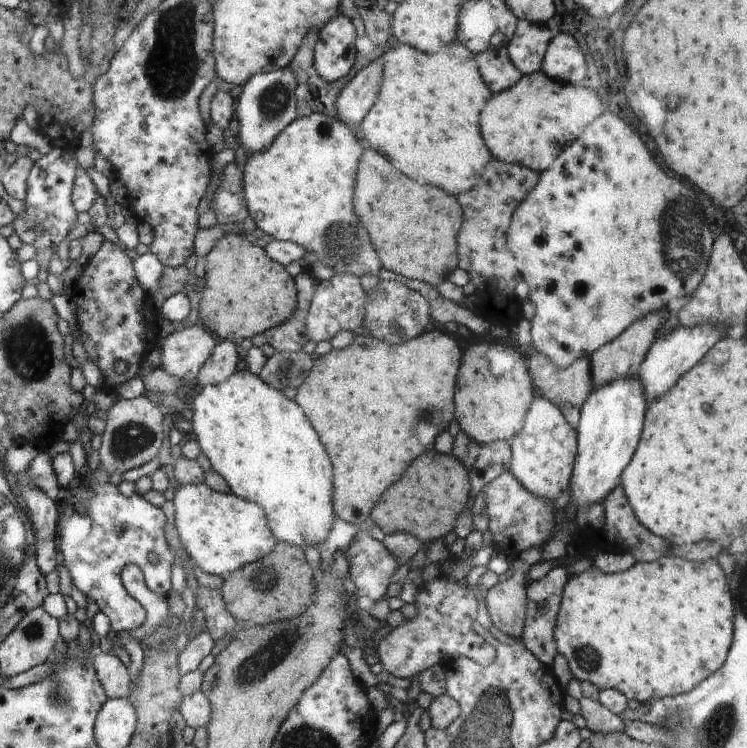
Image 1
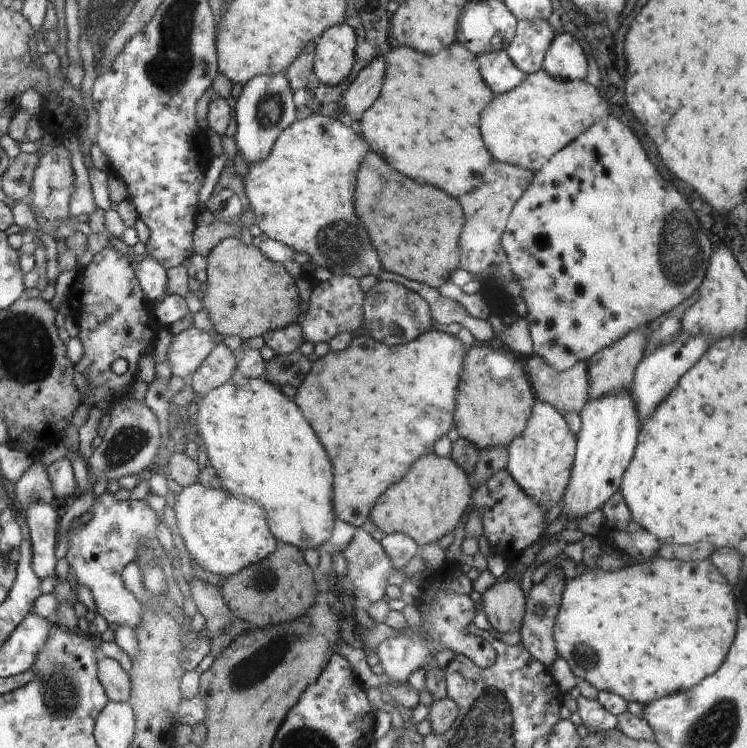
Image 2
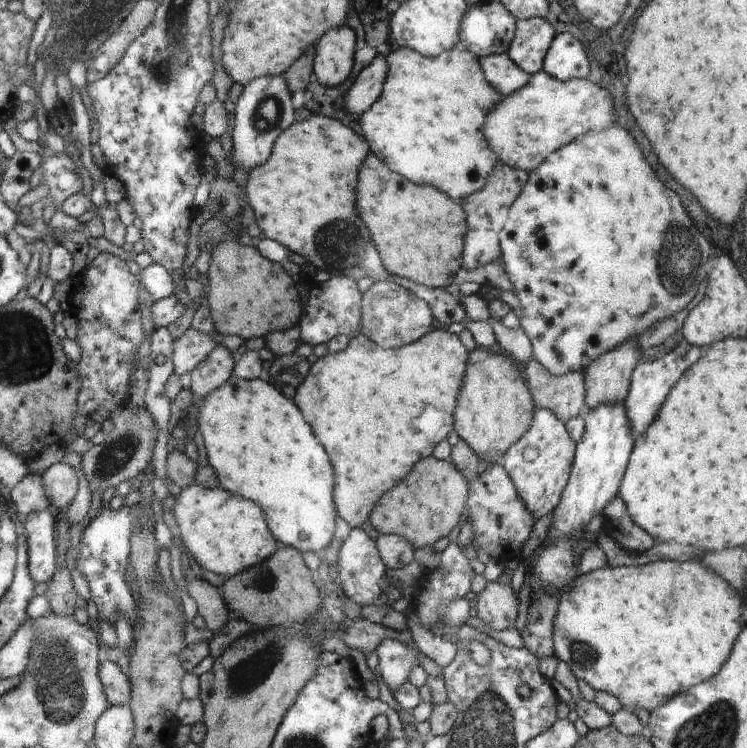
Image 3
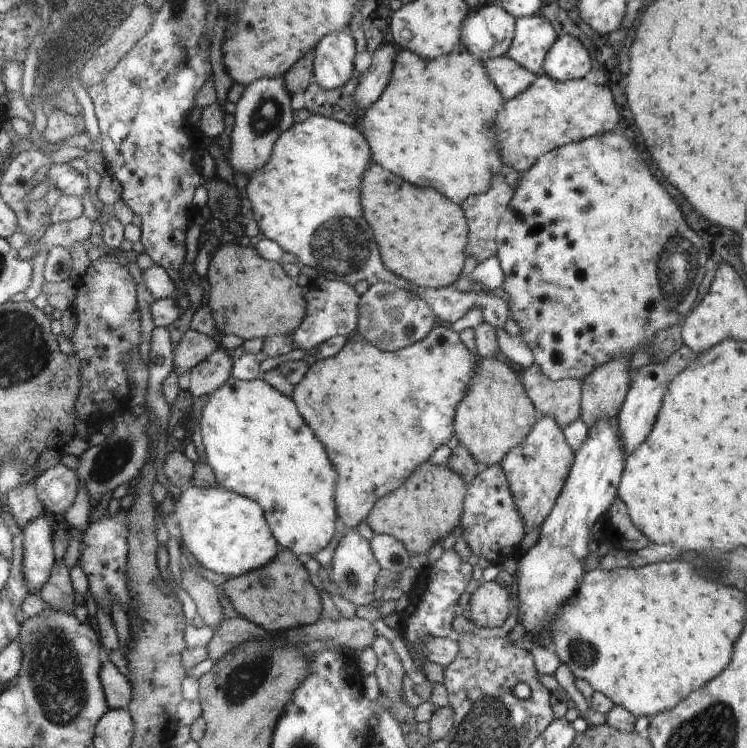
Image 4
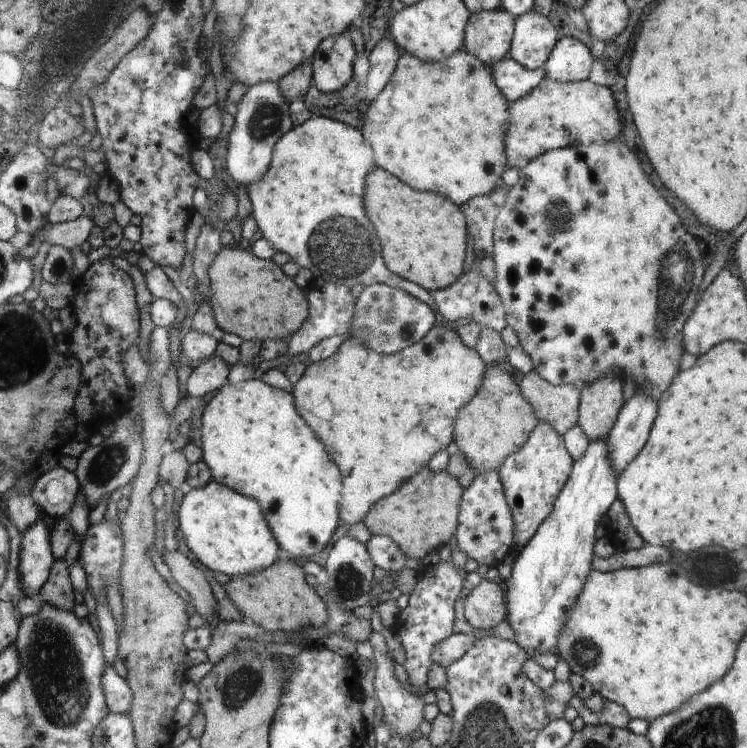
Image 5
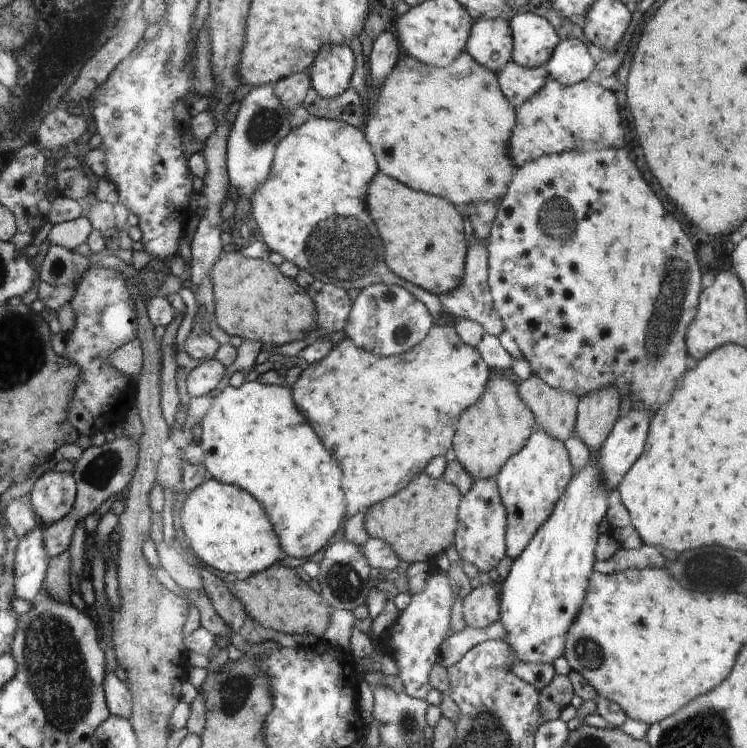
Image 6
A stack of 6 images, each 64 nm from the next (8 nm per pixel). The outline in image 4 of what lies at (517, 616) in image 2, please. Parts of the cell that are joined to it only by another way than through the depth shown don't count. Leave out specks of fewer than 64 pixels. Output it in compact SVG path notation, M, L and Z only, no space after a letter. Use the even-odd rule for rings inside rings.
M483 582L471 595L466 617L479 627L502 627L508 618L508 586Z

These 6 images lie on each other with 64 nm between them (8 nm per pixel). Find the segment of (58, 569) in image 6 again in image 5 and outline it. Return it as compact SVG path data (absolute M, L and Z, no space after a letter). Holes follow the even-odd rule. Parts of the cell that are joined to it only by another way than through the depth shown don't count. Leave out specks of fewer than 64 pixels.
M57 560L52 570L52 576L48 580L48 584L40 593L43 602L54 605L55 607L74 610L77 604L76 596L74 596L74 586L72 578L70 578L70 562Z

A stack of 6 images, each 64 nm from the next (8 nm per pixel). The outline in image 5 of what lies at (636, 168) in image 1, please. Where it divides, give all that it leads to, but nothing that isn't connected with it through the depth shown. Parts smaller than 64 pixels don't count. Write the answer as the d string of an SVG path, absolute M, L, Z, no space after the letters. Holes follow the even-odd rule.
M615 140L605 143L576 145L574 147L570 145L566 148L548 151L546 154L540 155L536 159L532 159L526 167L522 167L519 170L518 181L516 184L508 188L506 203L504 203L502 210L499 212L498 220L496 220L494 230L494 250L491 257L494 261L495 274L493 287L500 299L500 302L502 303L505 312L506 324L510 326L514 332L516 332L516 336L519 338L520 347L522 347L524 352L526 352L526 354L530 357L533 370L538 372L538 374L543 377L544 380L547 380L548 383L552 383L556 386L572 385L578 390L582 390L582 388L586 387L587 384L614 372L624 375L625 378L630 376L630 378L632 378L635 382L636 390L638 390L638 387L647 387L647 392L650 393L652 397L656 398L656 400L660 400L662 393L671 386L672 382L674 382L675 376L680 372L680 356L685 350L683 347L683 338L678 338L678 336L683 334L685 320L690 316L690 312L695 310L696 298L698 298L698 286L694 286L694 284L698 284L698 282L700 282L696 274L698 274L698 272L702 272L702 274L704 274L704 264L702 264L702 260L704 260L704 258L702 258L702 252L700 252L700 248L698 248L698 244L696 244L694 236L688 236L688 232L684 230L684 226L682 226L682 222L680 222L678 214L670 208L670 204L668 204L668 202L666 202L660 194L658 194L658 190L652 186L652 182L648 180L648 176L646 176L646 174L644 174L644 170L640 168L638 158L634 156L634 152L632 152L626 144L622 144L622 142Z

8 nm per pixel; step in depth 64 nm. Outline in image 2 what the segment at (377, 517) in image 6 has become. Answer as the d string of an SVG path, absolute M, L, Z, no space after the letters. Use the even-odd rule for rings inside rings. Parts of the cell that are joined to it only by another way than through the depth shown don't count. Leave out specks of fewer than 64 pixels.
M435 452L422 456L416 461L416 468L408 471L404 480L384 491L384 500L375 504L371 521L384 532L408 535L418 546L428 542L439 542L444 534L450 533L458 524L460 516L470 504L472 488L468 484L464 468L452 458L438 456Z

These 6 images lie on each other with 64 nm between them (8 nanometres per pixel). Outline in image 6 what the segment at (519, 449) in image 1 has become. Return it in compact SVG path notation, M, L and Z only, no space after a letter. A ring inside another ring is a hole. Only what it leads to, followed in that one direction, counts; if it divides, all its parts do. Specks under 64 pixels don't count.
M537 428L522 451L511 456L495 476L502 504L506 509L506 554L518 559L538 530L554 514L558 498L571 482L572 467L570 453L564 442Z

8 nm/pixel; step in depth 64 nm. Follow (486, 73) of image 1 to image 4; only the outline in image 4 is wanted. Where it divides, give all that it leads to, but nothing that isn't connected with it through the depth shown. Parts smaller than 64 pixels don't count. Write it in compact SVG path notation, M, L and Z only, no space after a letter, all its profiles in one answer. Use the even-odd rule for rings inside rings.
M506 55L484 60L483 66L487 70L487 76L506 100L515 98L536 81L536 75L519 66Z

